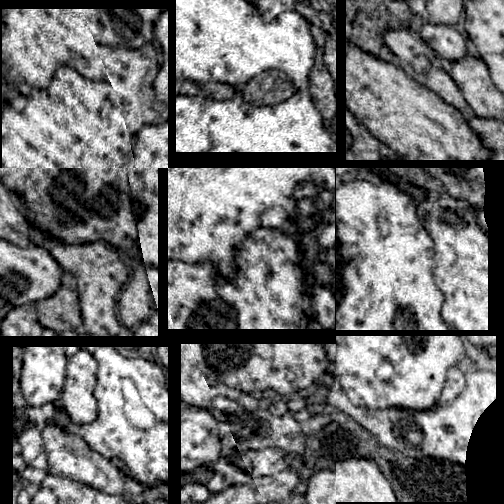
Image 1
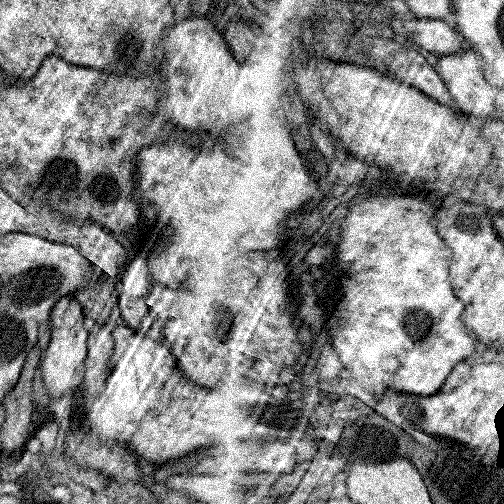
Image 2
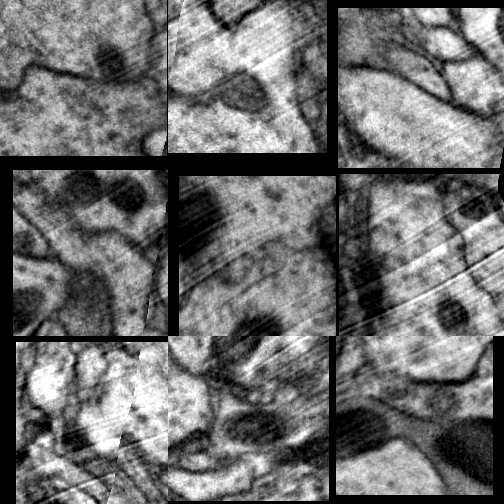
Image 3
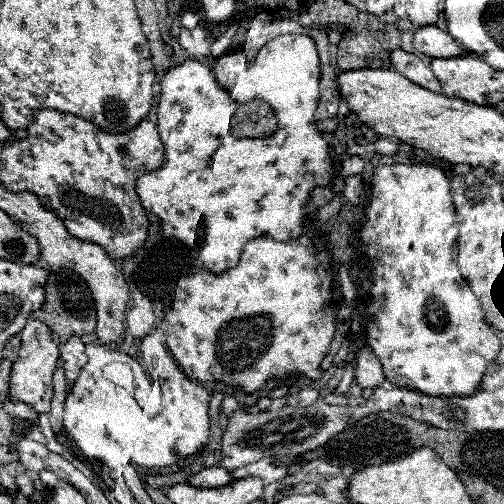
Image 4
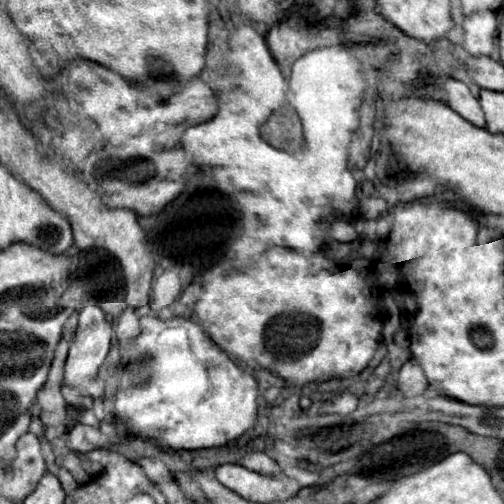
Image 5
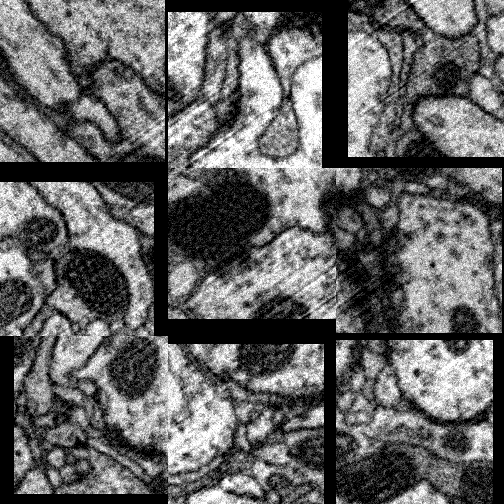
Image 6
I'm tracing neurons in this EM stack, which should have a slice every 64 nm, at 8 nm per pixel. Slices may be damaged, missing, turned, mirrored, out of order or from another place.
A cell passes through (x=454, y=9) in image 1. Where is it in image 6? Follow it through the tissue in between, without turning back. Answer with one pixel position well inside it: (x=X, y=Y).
(x=501, y=29)

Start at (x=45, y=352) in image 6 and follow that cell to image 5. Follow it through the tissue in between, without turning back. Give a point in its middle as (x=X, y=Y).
(x=54, y=413)

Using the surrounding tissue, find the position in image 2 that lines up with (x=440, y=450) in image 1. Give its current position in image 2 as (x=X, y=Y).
(x=440, y=430)

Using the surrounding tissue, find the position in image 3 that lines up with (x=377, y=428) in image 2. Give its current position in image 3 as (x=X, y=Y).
(x=356, y=413)

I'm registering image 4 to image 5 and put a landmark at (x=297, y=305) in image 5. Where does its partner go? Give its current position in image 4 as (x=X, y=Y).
(x=248, y=305)

